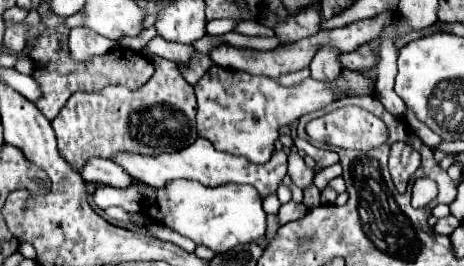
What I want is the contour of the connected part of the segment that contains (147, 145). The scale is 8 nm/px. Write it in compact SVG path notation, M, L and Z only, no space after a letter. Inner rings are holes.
M142 49L142 55L154 57L156 73L138 91L126 87L108 87L100 93L74 93L52 121L60 155L80 171L88 157L112 159L118 151L142 155L160 155L180 151L196 141L196 99L194 89L184 81L178 65Z

